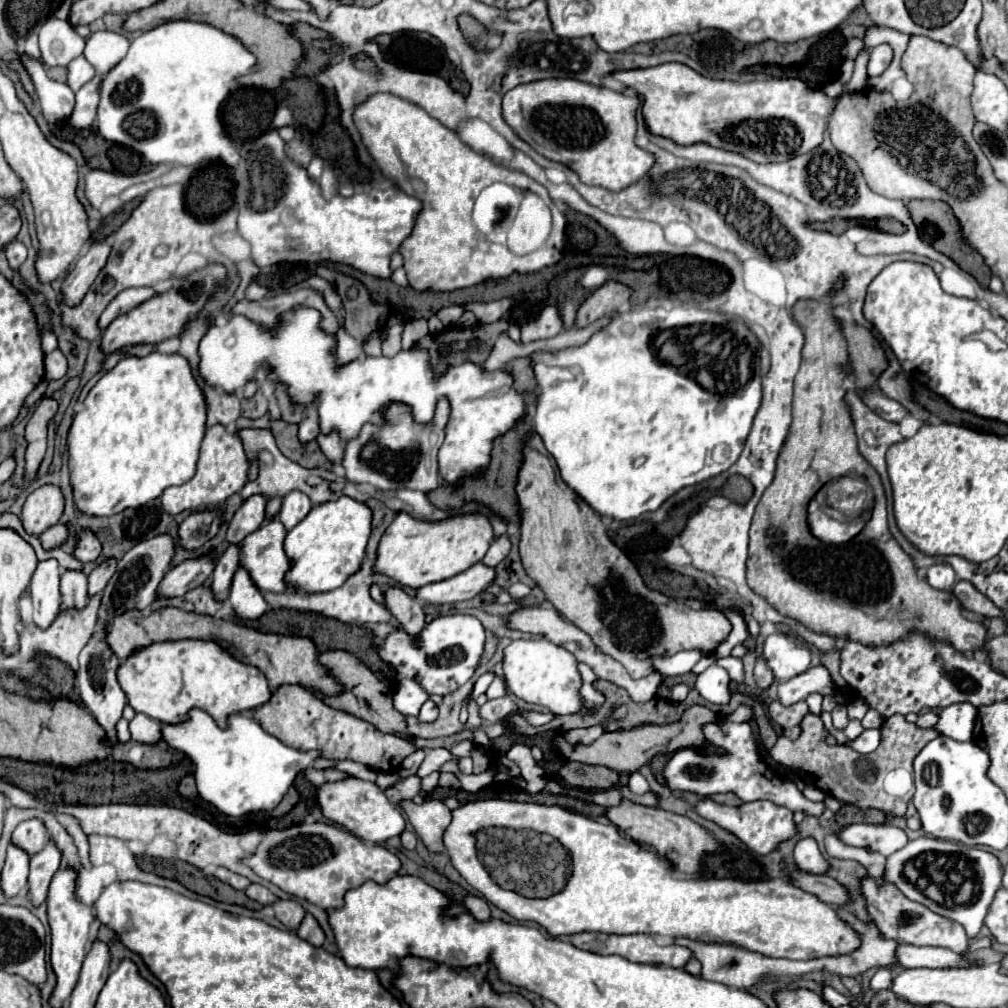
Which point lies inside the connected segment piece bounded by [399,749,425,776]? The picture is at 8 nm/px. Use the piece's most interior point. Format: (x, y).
(410, 765)

